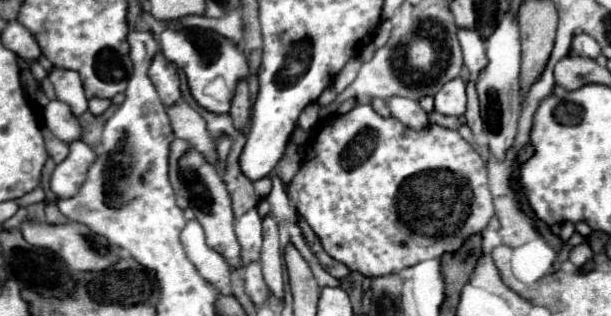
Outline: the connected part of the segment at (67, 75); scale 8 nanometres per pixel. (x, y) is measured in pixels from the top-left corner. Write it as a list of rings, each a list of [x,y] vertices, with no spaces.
[[[53,68],[53,72],[49,74],[49,80],[55,86],[57,100],[69,104],[75,116],[81,116],[87,110],[87,98],[85,98],[83,82],[81,82],[79,74],[75,74],[73,70]]]

